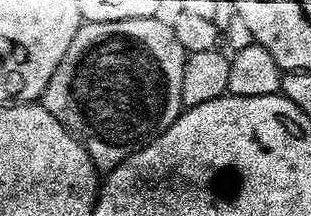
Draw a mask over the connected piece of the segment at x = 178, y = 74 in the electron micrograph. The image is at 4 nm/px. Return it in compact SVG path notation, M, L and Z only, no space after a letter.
M164 17L155 18L132 18L131 20L115 20L114 22L86 22L82 21L79 32L75 32L75 40L71 40L71 48L67 48L67 56L55 68L55 76L47 84L43 95L43 105L59 124L63 124L66 130L81 143L81 146L89 154L93 165L98 171L108 172L119 164L123 164L135 152L139 152L148 142L153 142L167 128L171 128L173 121L181 115L183 109L181 104L181 88L183 85L183 68L185 67L186 52L183 44L179 44L179 39L175 37L172 25L168 21L164 22Z

